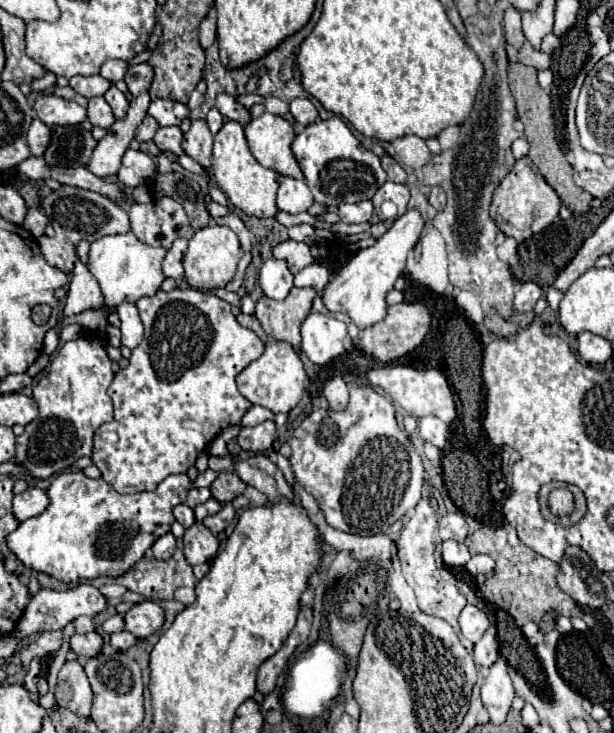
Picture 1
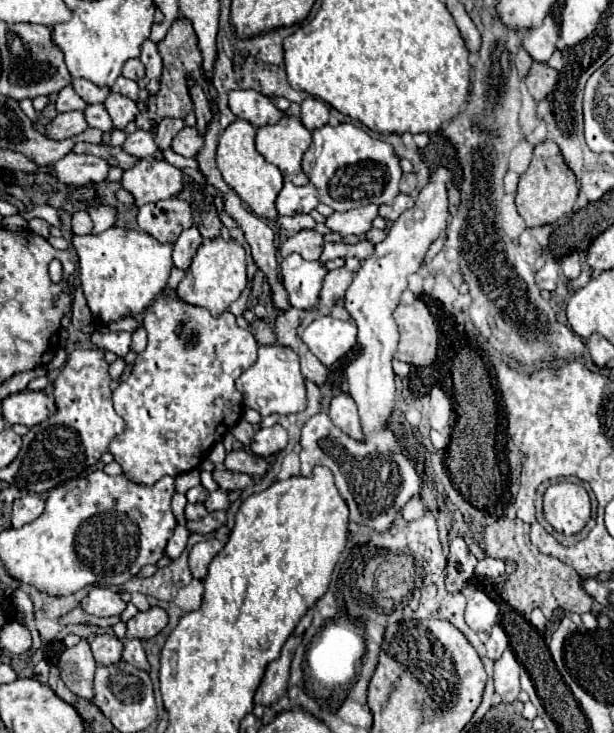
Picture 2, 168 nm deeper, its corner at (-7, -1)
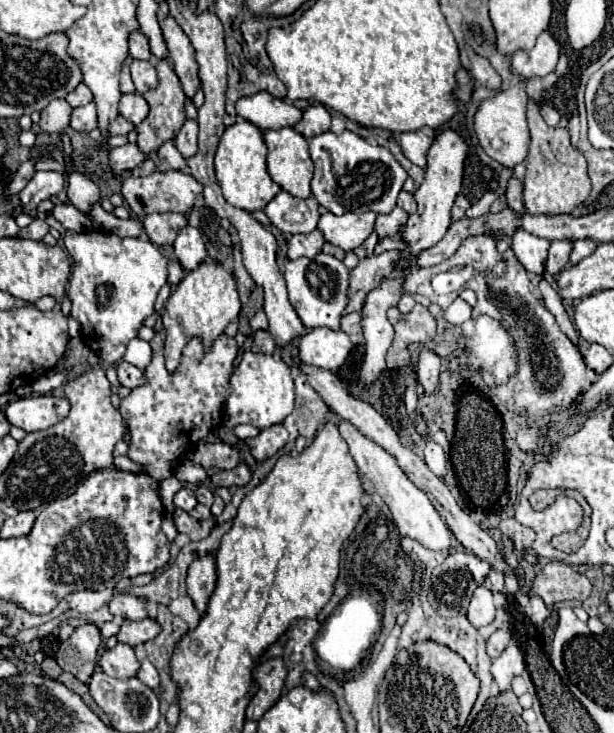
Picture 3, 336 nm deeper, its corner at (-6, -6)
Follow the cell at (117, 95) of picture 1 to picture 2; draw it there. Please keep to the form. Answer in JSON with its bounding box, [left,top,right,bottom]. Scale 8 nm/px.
[112,77,140,101]

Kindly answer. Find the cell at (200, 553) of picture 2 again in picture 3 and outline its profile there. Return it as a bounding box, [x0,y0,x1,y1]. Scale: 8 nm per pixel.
[187,556,217,616]

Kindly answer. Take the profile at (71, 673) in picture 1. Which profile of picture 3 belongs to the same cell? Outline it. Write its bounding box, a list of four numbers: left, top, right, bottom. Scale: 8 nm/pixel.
[55,624,101,682]

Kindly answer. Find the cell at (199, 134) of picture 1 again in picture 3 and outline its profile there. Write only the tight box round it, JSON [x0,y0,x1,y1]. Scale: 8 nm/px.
[161,16,199,98]

